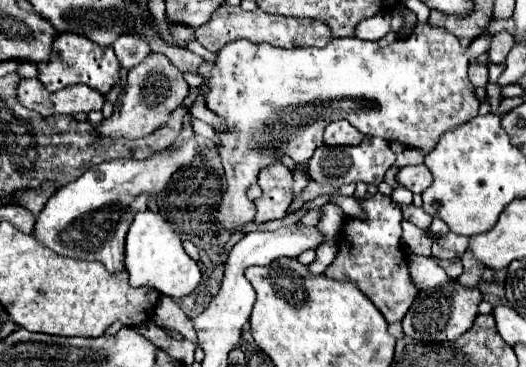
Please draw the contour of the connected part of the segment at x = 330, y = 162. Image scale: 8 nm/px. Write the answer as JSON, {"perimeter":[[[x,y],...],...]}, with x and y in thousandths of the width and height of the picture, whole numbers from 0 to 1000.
{"perimeter":[[[696,371],[688,392],[681,398],[612,398],[601,403],[597,425],[586,441],[589,485],[605,501],[627,501],[627,507],[654,507],[654,501],[711,501],[719,507],[730,490],[730,474],[741,452],[749,452],[753,420],[741,409],[741,392],[726,376]]]}

